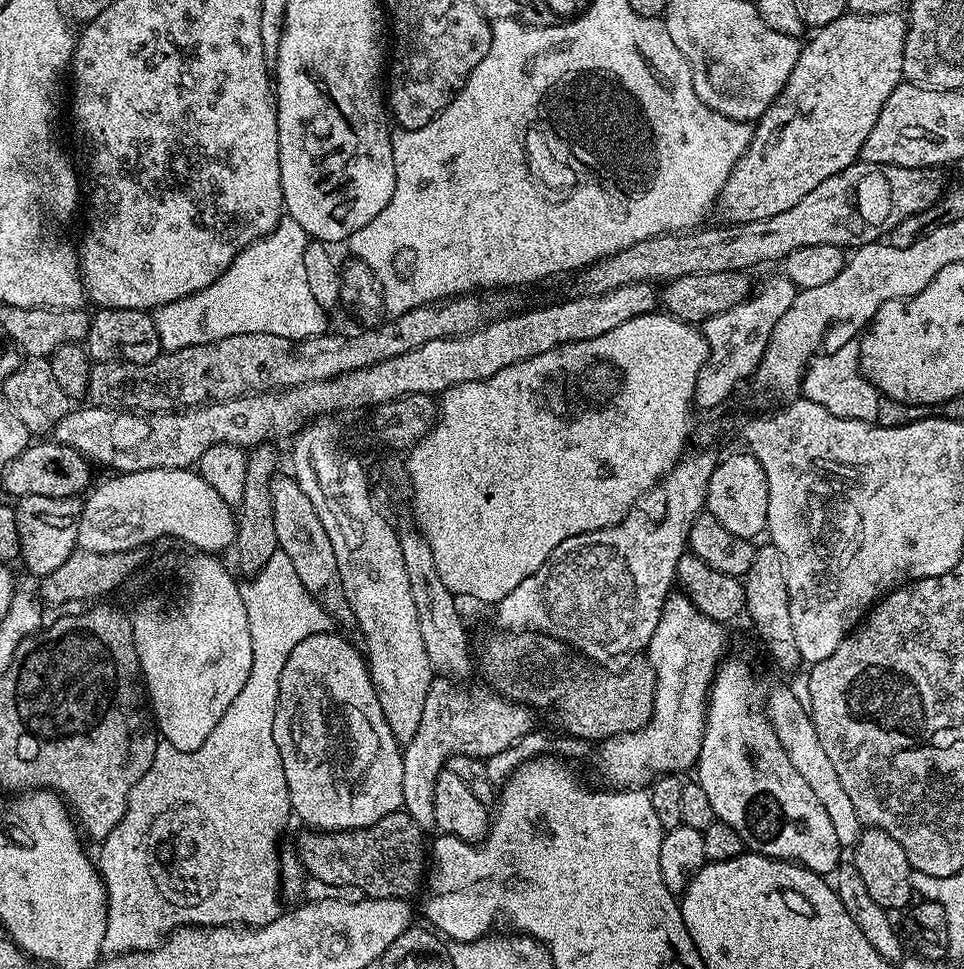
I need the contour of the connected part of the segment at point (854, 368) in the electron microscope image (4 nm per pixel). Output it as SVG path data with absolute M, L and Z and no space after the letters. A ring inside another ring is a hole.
M859 343L844 344L841 348L834 349L829 356L824 355L812 357L812 363L804 375L803 399L818 402L818 406L826 406L826 410L830 410L830 414L838 414L838 418L861 420L867 424L875 422L882 393L860 371Z

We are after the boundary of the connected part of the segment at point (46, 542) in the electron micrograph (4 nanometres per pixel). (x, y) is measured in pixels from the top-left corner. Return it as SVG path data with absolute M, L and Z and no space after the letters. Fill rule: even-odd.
M22 496L15 501L16 525L18 526L18 542L20 543L19 559L36 575L43 578L46 574L54 574L66 558L76 551L78 545L78 522L80 521L80 496L67 496L66 498L46 498L45 496Z

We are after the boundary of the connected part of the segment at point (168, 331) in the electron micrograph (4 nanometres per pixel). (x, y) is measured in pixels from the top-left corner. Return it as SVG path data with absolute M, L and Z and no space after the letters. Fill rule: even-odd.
M284 215L270 235L252 243L231 263L231 266L209 288L181 300L163 304L151 313L158 330L158 342L164 352L177 352L192 344L208 344L235 334L275 334L291 340L323 335L326 331L326 310L318 306L309 292L305 268L305 246L308 237L292 216Z

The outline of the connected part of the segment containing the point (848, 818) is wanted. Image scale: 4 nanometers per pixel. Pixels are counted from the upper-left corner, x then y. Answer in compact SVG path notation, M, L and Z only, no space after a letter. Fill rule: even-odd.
M776 688L773 692L771 689L766 696L766 711L768 721L778 734L778 740L782 742L786 754L790 754L790 762L794 762L794 770L798 770L798 774L806 778L806 786L814 790L818 802L822 802L826 809L826 815L830 817L830 823L834 826L834 835L838 837L841 849L855 849L862 831L858 810L854 810L846 790L842 790L842 781L839 780L822 742L818 742L818 730L814 730L812 713L806 707L805 701L801 697L799 700L788 688Z

